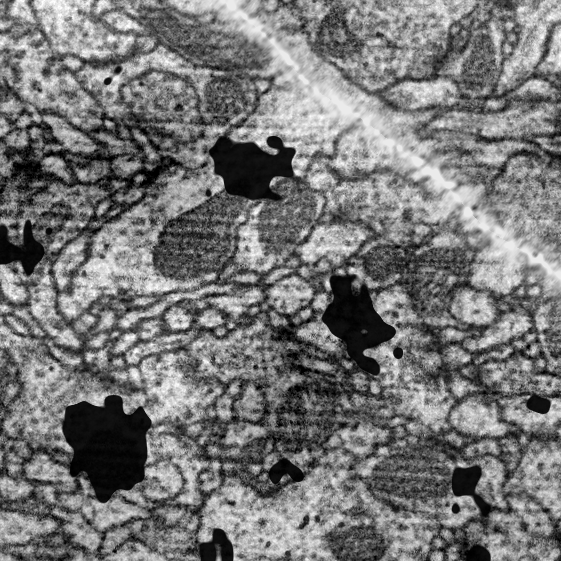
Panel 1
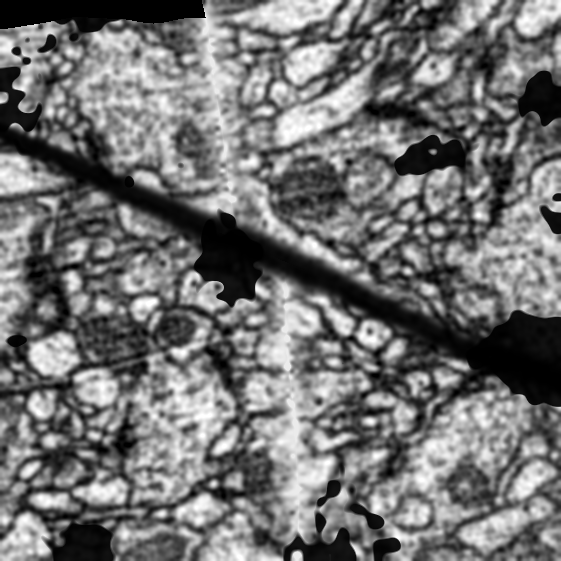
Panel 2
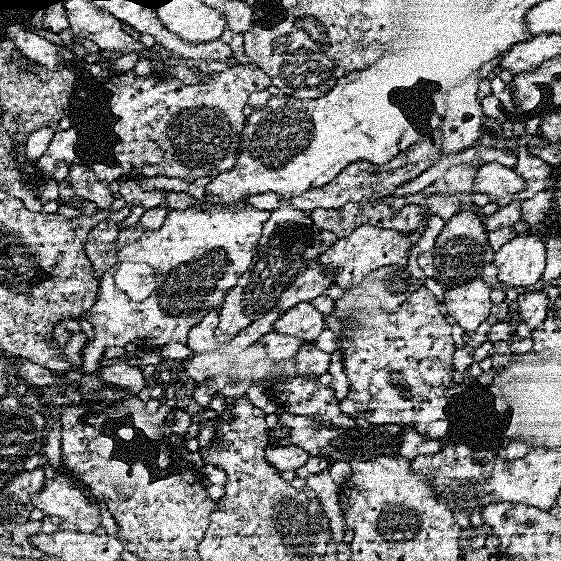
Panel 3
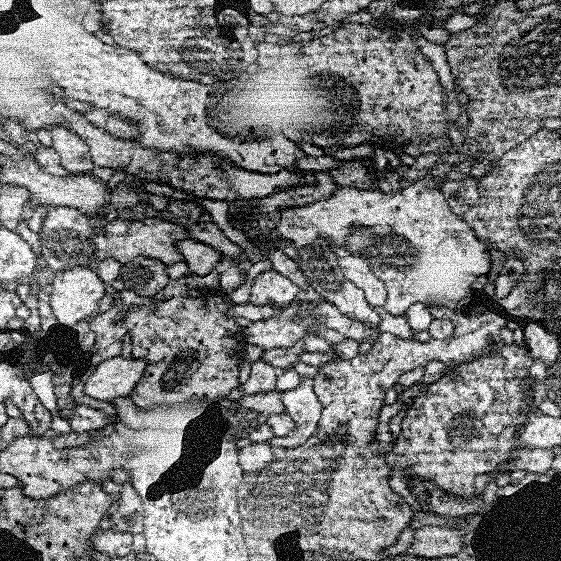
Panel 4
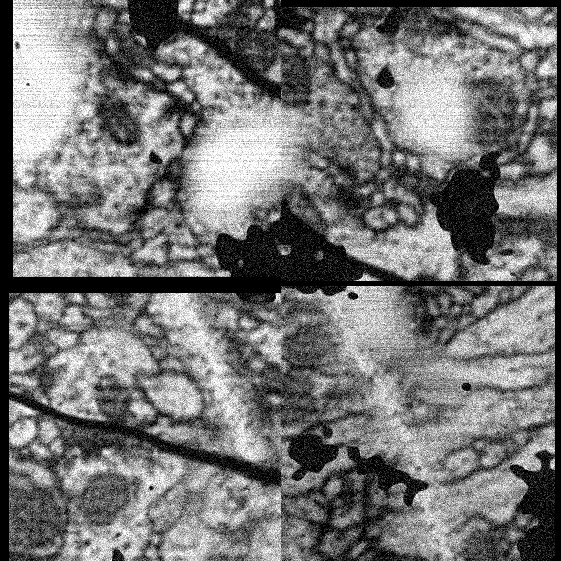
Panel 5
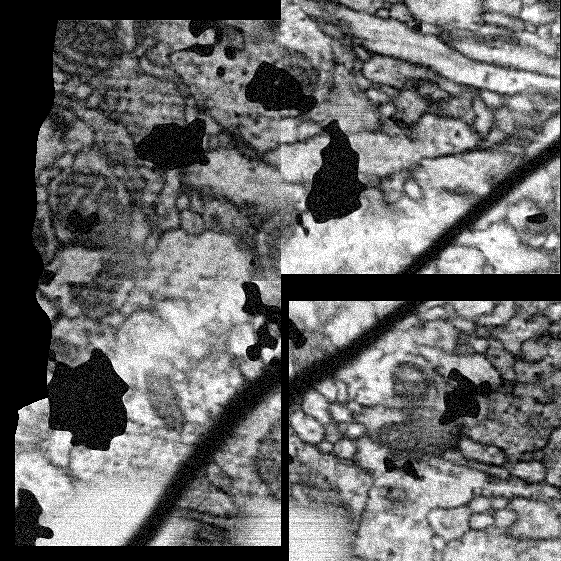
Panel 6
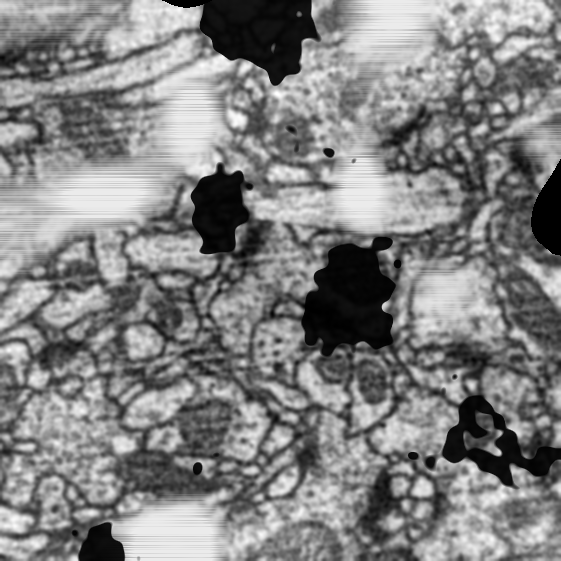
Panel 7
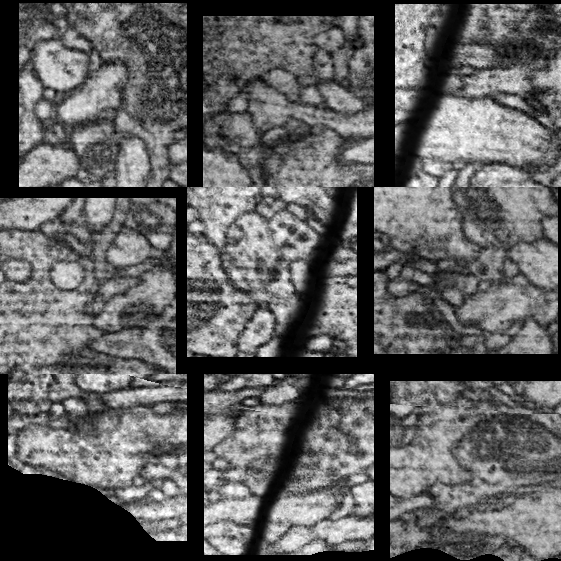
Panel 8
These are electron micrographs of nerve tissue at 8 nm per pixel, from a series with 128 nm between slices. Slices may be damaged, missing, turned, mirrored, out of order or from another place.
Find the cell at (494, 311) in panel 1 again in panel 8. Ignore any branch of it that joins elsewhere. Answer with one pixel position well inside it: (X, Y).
(131, 249)

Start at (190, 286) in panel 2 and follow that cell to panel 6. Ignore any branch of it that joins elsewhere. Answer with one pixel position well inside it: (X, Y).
(499, 252)

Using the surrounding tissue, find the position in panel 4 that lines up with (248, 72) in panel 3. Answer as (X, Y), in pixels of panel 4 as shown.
(268, 50)

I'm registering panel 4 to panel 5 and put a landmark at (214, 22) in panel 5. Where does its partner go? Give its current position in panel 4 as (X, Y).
(358, 286)

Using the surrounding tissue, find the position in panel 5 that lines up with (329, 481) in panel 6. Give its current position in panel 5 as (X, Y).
(44, 485)

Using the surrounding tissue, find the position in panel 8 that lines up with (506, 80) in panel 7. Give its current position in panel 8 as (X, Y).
(546, 16)

